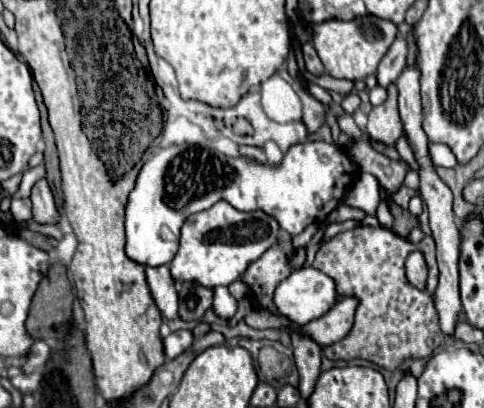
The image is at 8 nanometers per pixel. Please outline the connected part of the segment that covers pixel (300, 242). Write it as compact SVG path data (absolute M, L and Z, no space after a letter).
M310 224L302 234L298 234L298 236L294 236L292 238L292 242L294 242L294 246L296 248L304 248L312 238L314 238L314 234L318 232L318 226L316 224Z

